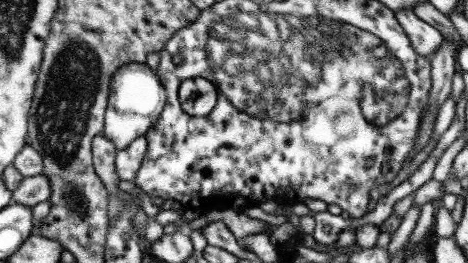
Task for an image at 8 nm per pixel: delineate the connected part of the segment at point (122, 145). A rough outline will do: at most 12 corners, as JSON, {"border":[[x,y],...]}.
{"border":[[145,62],[110,81],[101,135],[117,151],[145,137],[166,91]]}

